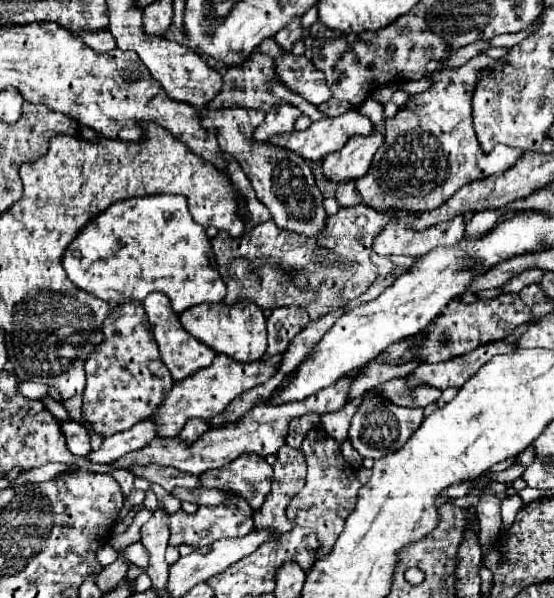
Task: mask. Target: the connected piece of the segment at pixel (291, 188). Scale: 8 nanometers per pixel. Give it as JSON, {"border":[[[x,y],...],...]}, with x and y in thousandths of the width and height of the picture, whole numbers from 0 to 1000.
{"border":[[[372,181],[361,187],[361,211],[372,217],[390,217],[397,251],[419,258],[440,281],[448,301],[455,304],[455,314],[462,318],[466,334],[487,351],[498,378],[505,385],[523,385],[549,395],[574,395],[588,381],[592,355],[585,348],[585,328],[570,311],[567,291],[556,271],[538,258],[484,237],[462,241],[455,221],[473,204],[477,204],[473,187],[440,181],[415,181],[415,184]]]}

